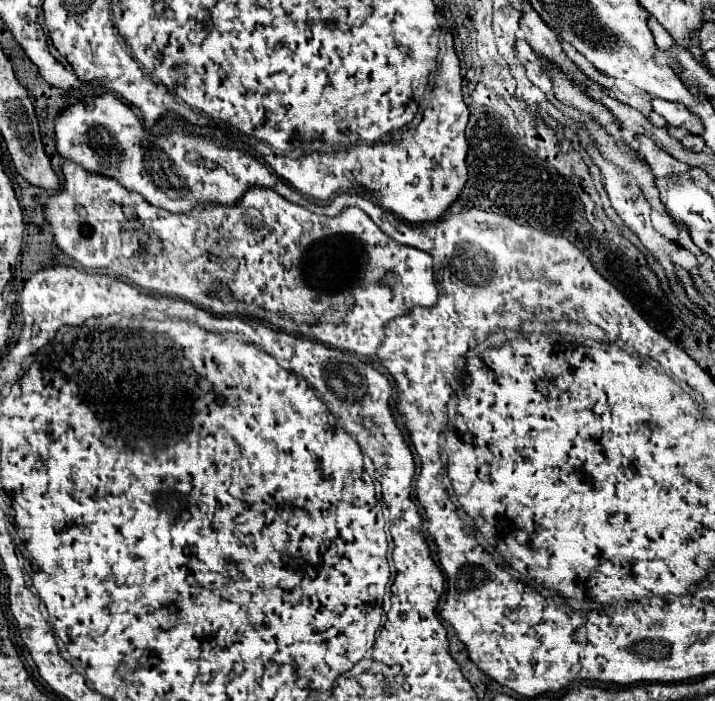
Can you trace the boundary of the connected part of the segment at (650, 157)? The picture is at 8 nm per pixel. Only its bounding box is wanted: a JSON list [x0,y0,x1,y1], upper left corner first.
[638,136,690,178]

